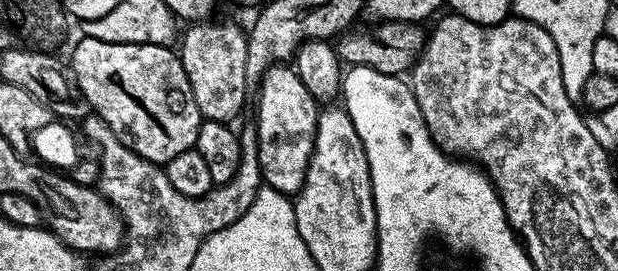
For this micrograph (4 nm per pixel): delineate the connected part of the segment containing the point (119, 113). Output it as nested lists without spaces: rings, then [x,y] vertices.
[[[83,37],[72,51],[70,70],[78,89],[86,97],[89,108],[134,153],[157,165],[169,163],[178,153],[193,150],[202,116],[194,101],[186,69],[172,47],[156,44],[112,44],[96,38]]]

